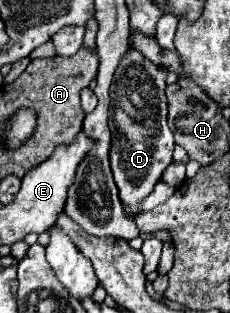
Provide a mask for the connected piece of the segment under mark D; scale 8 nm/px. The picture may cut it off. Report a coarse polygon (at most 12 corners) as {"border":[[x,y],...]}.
{"border":[[140,52],[110,86],[110,166],[130,214],[172,162],[166,72]]}

